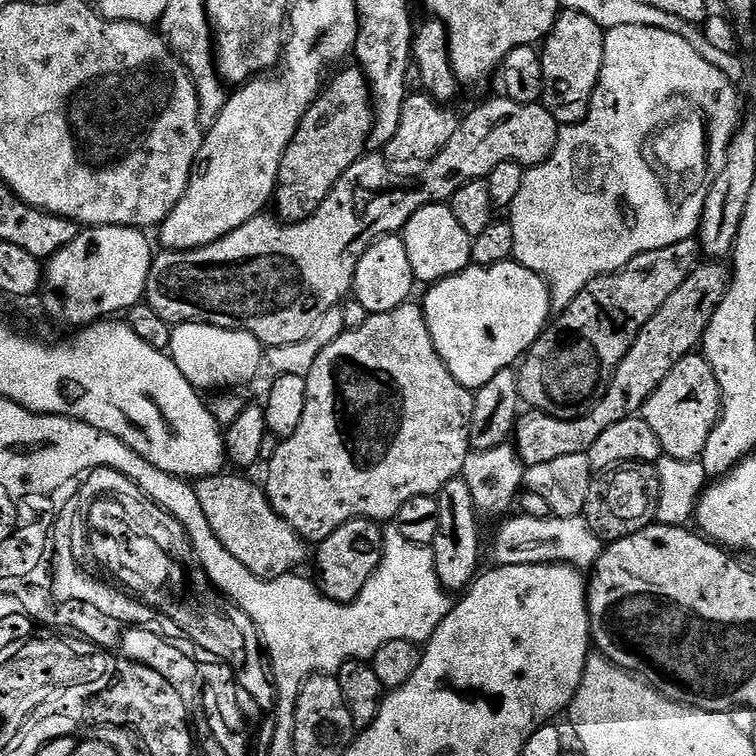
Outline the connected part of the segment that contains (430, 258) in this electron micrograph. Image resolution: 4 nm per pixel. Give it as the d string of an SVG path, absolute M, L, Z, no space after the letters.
M447 203L427 204L406 222L402 229L406 254L410 257L410 270L421 285L431 286L439 280L450 278L472 264L473 237L462 230Z

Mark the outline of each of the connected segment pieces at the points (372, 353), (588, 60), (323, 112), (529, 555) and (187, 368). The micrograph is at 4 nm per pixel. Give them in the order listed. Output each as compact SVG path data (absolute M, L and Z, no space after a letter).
M409 302L398 306L398 310L390 310L386 314L369 315L368 320L362 322L362 326L341 332L338 338L334 338L318 354L314 366L307 374L307 382L306 410L302 410L302 422L298 422L298 430L294 430L294 434L283 437L277 443L280 445L273 450L272 457L271 452L267 457L268 484L266 483L270 506L274 506L276 513L286 518L286 522L290 522L290 526L305 542L318 546L326 538L330 538L330 534L334 534L338 526L351 520L395 521L406 502L419 496L435 497L442 490L442 486L446 486L446 482L457 479L463 473L464 463L470 451L468 430L472 423L472 411L476 401L473 393L460 385L450 374L448 367L440 361L440 355L426 326L424 309L419 303Z
M564 10L543 41L540 52L544 79L542 103L561 126L577 124L586 118L592 95L600 81L604 33L605 29L600 28L594 18L586 18L586 14Z
M351 66L345 72L340 72L317 96L316 101L308 107L290 146L286 146L286 154L282 158L282 166L278 174L278 184L276 185L276 195L274 197L275 215L279 219L297 224L299 220L305 220L330 194L330 190L354 166L354 162L365 155L369 147L368 138L372 133L372 91L368 89L368 80L364 77L359 67Z
M512 514L501 524L504 525L492 540L492 556L497 565L570 564L574 568L591 570L606 547L605 541L590 530L590 522L586 522L583 515L530 518L523 514Z
M184 323L172 328L169 355L183 376L196 389L226 390L250 381L263 367L264 347L244 329L214 327L212 324Z

